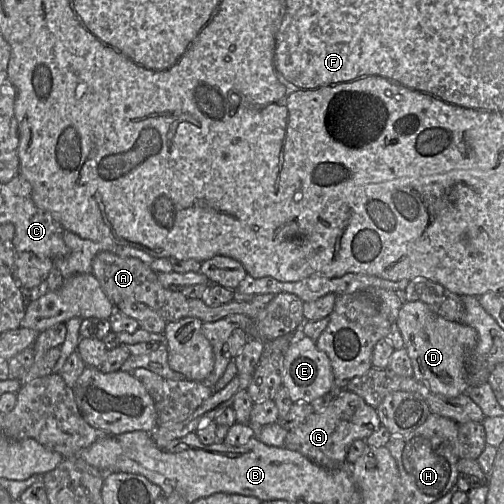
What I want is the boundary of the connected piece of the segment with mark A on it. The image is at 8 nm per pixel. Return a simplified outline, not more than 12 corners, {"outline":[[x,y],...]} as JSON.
{"outline":[[96,254],[92,274],[115,306],[144,303],[166,322],[263,308],[235,300],[218,307],[164,288],[138,258]]}

